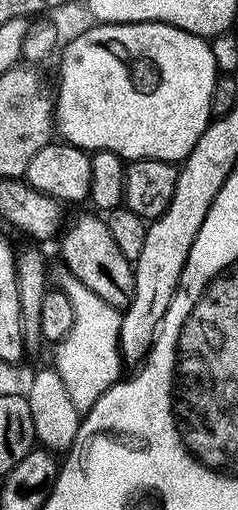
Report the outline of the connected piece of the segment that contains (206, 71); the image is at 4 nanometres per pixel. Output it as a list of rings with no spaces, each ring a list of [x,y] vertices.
[[[98,23],[97,28],[89,28],[81,32],[65,49],[60,49],[61,54],[61,81],[55,84],[55,128],[60,139],[66,144],[88,150],[90,153],[114,152],[125,162],[130,160],[171,160],[180,162],[185,155],[199,142],[199,134],[203,134],[205,127],[213,116],[211,110],[211,94],[217,81],[219,71],[215,58],[212,56],[210,41],[204,36],[196,36],[182,28],[170,24],[103,24]]]

